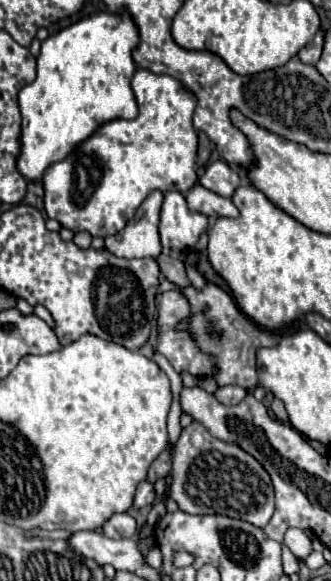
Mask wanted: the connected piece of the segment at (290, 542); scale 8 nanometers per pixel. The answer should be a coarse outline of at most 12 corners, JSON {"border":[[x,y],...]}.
{"border":[[291,527],[283,541],[297,559],[311,553],[311,539]]}

